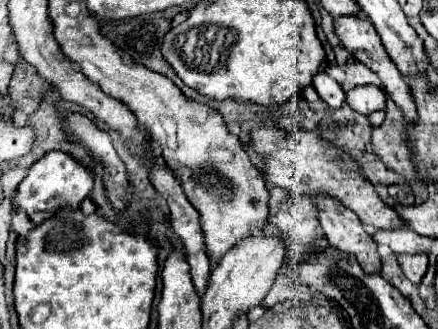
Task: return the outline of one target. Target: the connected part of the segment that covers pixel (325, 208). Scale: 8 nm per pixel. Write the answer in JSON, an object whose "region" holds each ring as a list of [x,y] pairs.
{"region":[[[314,195],[314,199],[320,211],[322,229],[330,245],[346,255],[356,257],[356,261],[362,265],[362,269],[366,269],[368,275],[378,275],[382,269],[378,245],[372,241],[368,229],[362,225],[356,213],[346,209],[332,197]]]}

